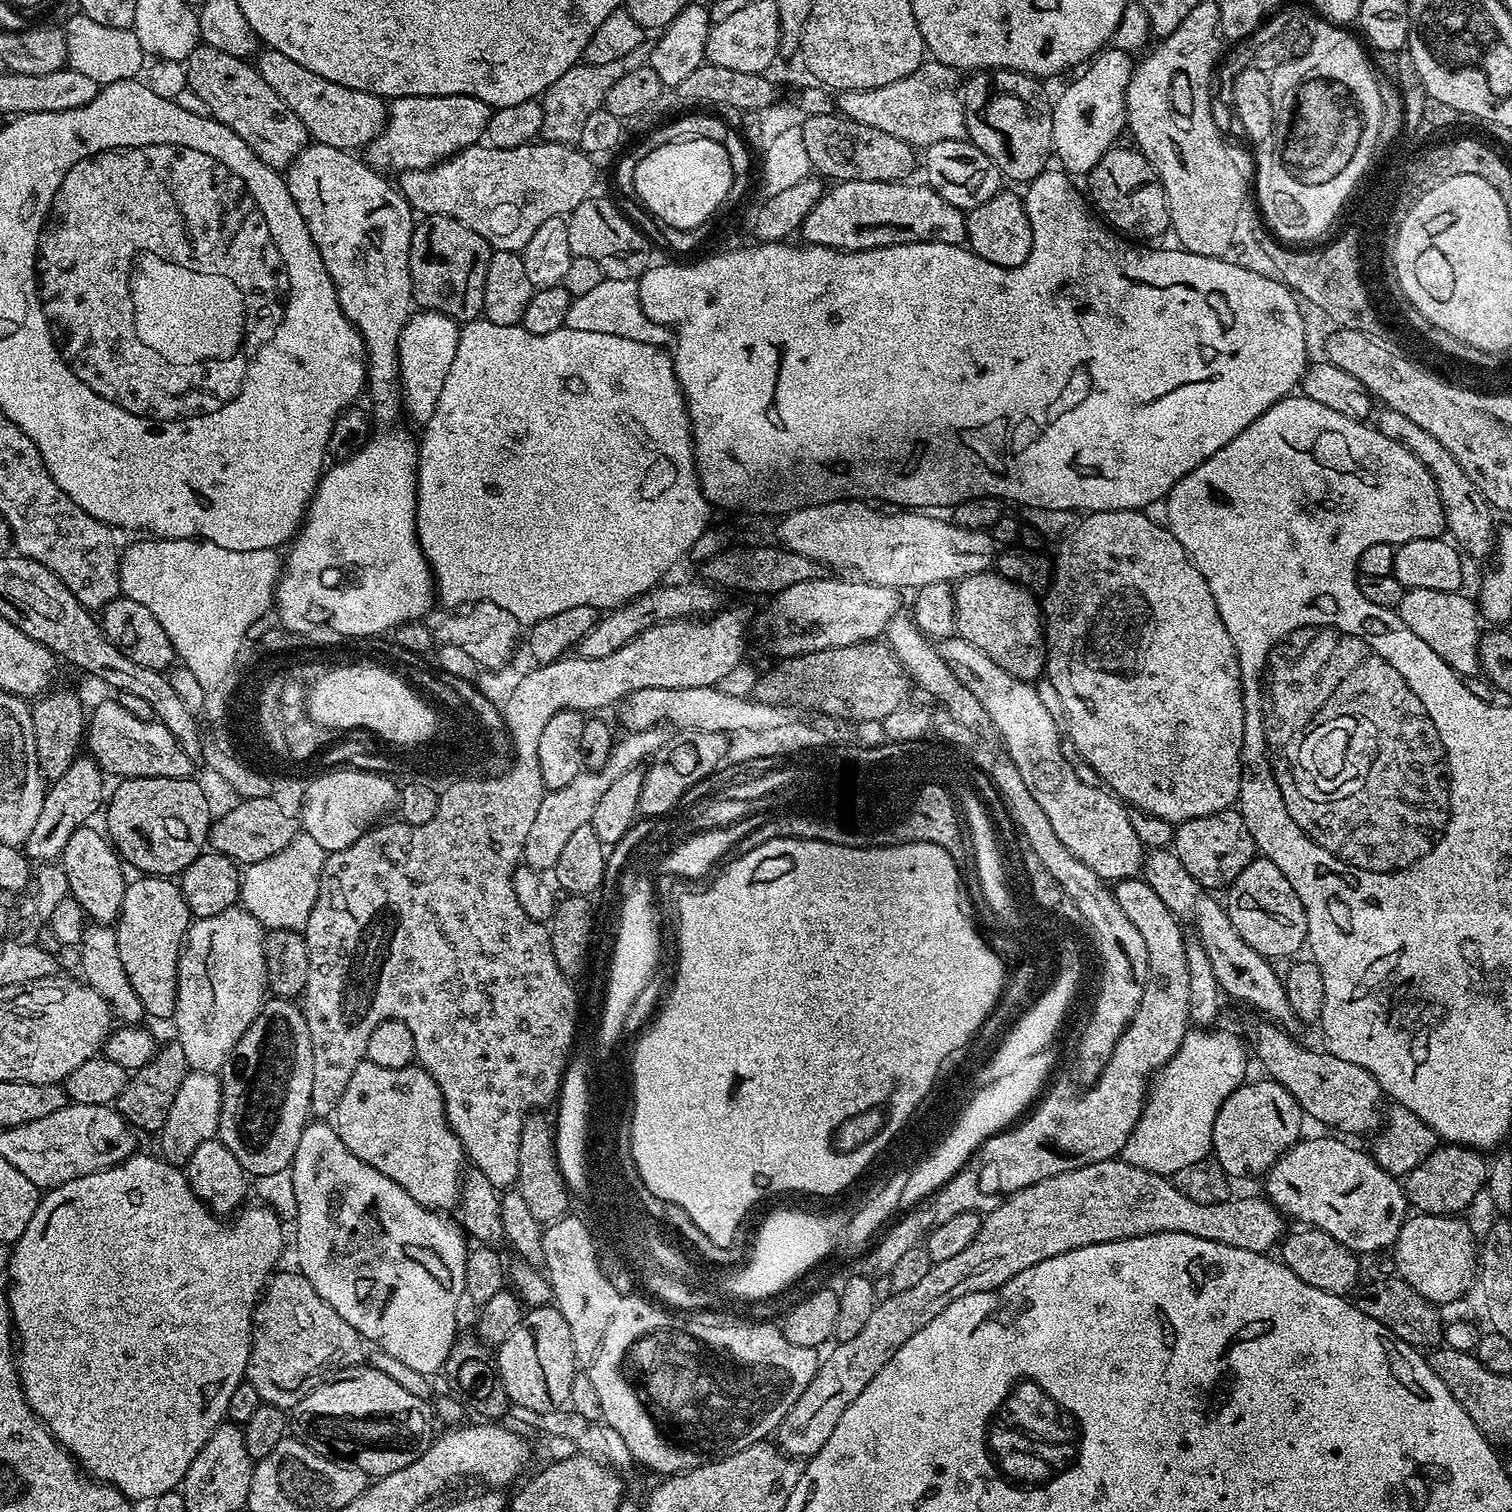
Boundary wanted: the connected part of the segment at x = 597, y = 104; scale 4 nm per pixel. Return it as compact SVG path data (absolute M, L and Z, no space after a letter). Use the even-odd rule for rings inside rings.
M645 42L638 46L638 50L630 50L626 58L618 58L618 62L605 62L603 66L581 62L566 70L566 74L562 74L558 82L554 82L544 91L543 139L553 144L575 145L582 134L582 126L586 123L586 118L590 118L594 110L604 107L604 99L610 86L614 86L614 82L618 82L622 74L645 67L651 58L652 47L651 43Z

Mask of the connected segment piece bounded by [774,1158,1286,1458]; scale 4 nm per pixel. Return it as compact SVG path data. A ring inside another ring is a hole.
M1122 1158L1103 1160L1075 1168L1069 1172L1059 1172L1034 1186L1026 1186L1022 1190L1011 1193L998 1206L998 1210L987 1213L981 1219L978 1238L962 1250L962 1254L954 1254L954 1258L946 1258L946 1262L933 1264L927 1274L910 1290L892 1292L877 1303L874 1314L861 1332L849 1340L839 1341L829 1356L825 1355L820 1368L814 1374L810 1386L802 1390L802 1398L794 1402L794 1406L786 1414L774 1433L775 1443L787 1456L811 1458L826 1446L830 1434L834 1434L834 1426L838 1426L838 1418L846 1414L850 1402L870 1386L874 1374L886 1366L926 1326L926 1322L934 1322L950 1302L975 1292L989 1292L1001 1288L1010 1278L1022 1274L1022 1270L1030 1270L1030 1266L1038 1266L1038 1262L1046 1262L1046 1258L1054 1258L1058 1254L1066 1254L1070 1250L1078 1250L1082 1246L1098 1246L1102 1242L1118 1242L1126 1238L1138 1238L1146 1234L1162 1234L1163 1232L1181 1232L1198 1238L1206 1238L1210 1242L1222 1242L1226 1246L1238 1246L1251 1252L1271 1253L1283 1241L1286 1235L1286 1217L1278 1211L1263 1195L1240 1196L1220 1201L1214 1205L1199 1205L1186 1198L1185 1194L1166 1176L1159 1176L1145 1168L1127 1164Z

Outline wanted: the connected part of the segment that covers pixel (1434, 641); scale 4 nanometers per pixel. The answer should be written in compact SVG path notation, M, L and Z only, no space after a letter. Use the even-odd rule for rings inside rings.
M1407 589L1398 609L1400 617L1406 622L1406 626L1409 626L1414 634L1417 634L1418 638L1426 642L1426 644L1430 646L1440 658L1446 661L1455 672L1459 673L1461 677L1475 676L1479 673L1479 640L1482 635L1479 607L1473 599L1471 601L1465 594L1463 591Z

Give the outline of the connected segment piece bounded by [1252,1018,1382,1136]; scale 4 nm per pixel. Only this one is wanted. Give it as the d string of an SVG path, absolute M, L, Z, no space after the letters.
M1267 1018L1257 1021L1252 1028L1252 1044L1256 1047L1256 1056L1260 1059L1261 1066L1268 1071L1265 1073L1271 1079L1290 1090L1309 1121L1317 1120L1328 1127L1325 1129L1340 1134L1353 1132L1356 1136L1363 1132L1375 1133L1381 1127L1382 1091L1380 1083L1374 1074L1370 1074L1370 1070L1362 1070L1362 1066L1354 1062L1342 1062L1342 1058L1334 1058L1326 1050L1315 1052L1312 1048L1300 1048L1299 1042L1283 1032L1279 1023Z

